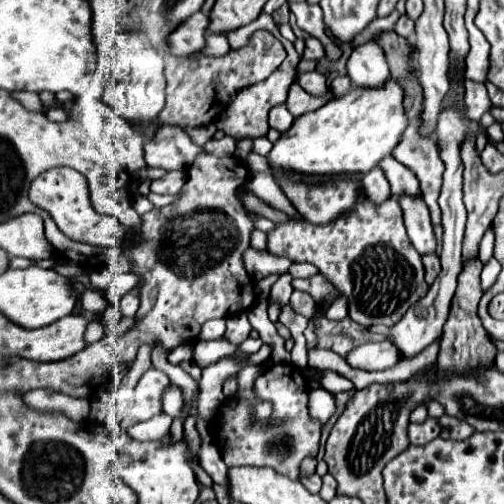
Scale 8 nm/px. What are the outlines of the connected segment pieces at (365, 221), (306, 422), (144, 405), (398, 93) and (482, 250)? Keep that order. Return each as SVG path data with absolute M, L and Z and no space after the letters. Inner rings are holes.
M361 193L357 213L333 221L333 225L317 227L305 219L289 219L269 233L269 253L289 257L295 263L313 263L349 299L349 317L361 325L395 325L429 289L421 255L407 237L395 197L375 207Z
M289 363L271 365L267 371L263 371L255 381L255 393L263 401L273 403L273 417L289 417L289 425L285 429L273 429L273 433L265 433L263 423L251 425L249 421L249 409L245 409L245 403L239 399L233 399L225 403L219 409L217 415L217 439L221 447L221 455L227 467L239 467L239 465L259 465L259 467L271 467L277 469L277 473L297 479L299 477L299 465L305 457L317 455L319 449L319 437L321 437L321 425L309 417L307 407L307 389L309 381L303 371Z
M147 371L137 383L137 403L131 409L131 421L123 423L121 429L163 413L163 391L169 385L171 381L163 371Z
M393 77L387 79L381 87L355 87L347 95L329 99L323 107L313 113L301 115L293 121L291 129L281 135L281 139L273 145L269 153L269 165L275 169L293 169L303 173L317 173L317 175L335 175L335 173L367 173L371 171L383 157L391 155L393 147L401 141L403 131L407 129L407 115L405 115L405 89Z
M489 229L489 233L485 233L485 237L481 239L481 245L479 245L479 261L483 265L493 257L493 243L495 243L493 229Z

